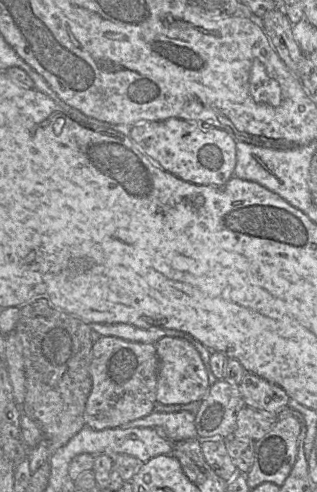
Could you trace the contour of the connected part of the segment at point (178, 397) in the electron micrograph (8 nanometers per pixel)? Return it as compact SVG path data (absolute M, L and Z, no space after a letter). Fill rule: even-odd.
M164 337L155 343L159 358L156 399L164 405L202 401L210 388L208 375L199 352L186 339Z

